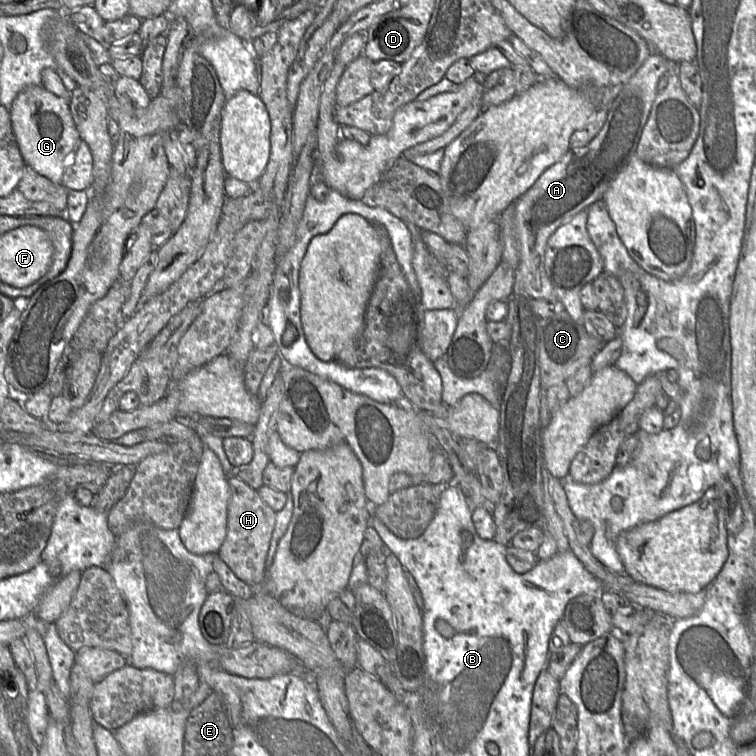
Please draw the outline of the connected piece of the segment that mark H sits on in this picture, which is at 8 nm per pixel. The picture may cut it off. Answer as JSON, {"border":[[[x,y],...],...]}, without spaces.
{"border":[[[228,475],[228,483],[227,534],[218,554],[240,579],[251,586],[260,586],[267,575],[266,558],[276,525],[276,512],[263,501],[258,490],[236,475]]]}

